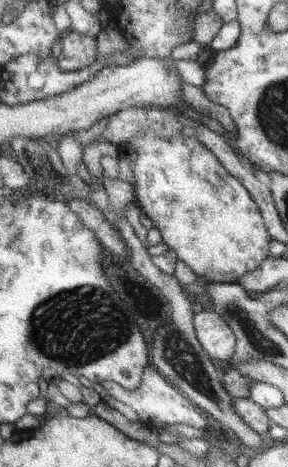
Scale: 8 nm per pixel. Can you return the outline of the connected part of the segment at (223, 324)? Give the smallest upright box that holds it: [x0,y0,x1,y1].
[194,310,236,367]

